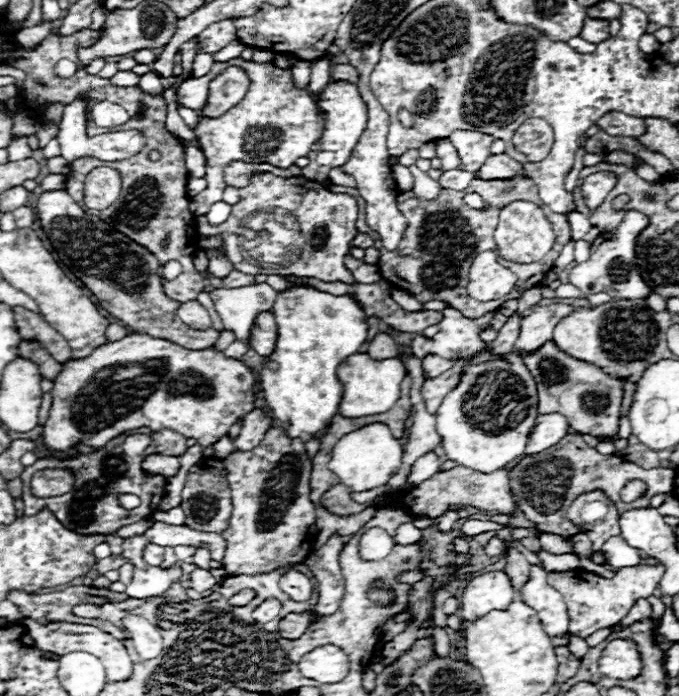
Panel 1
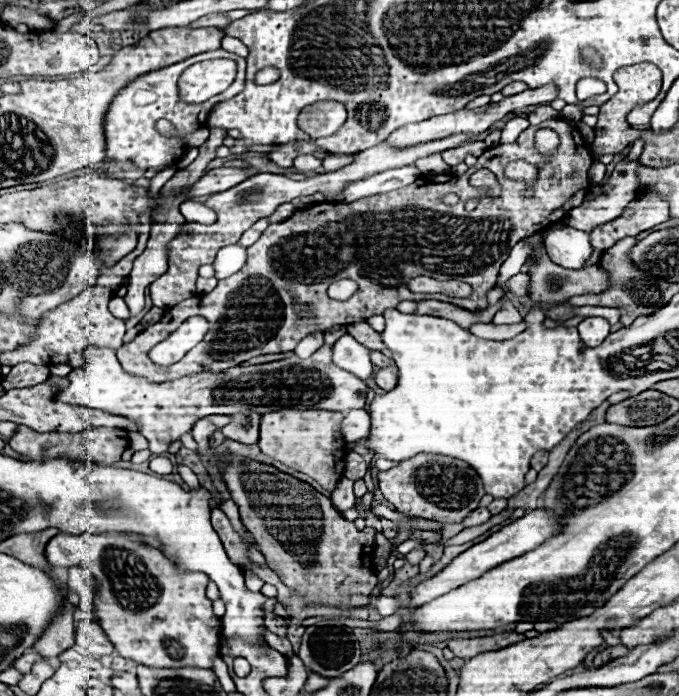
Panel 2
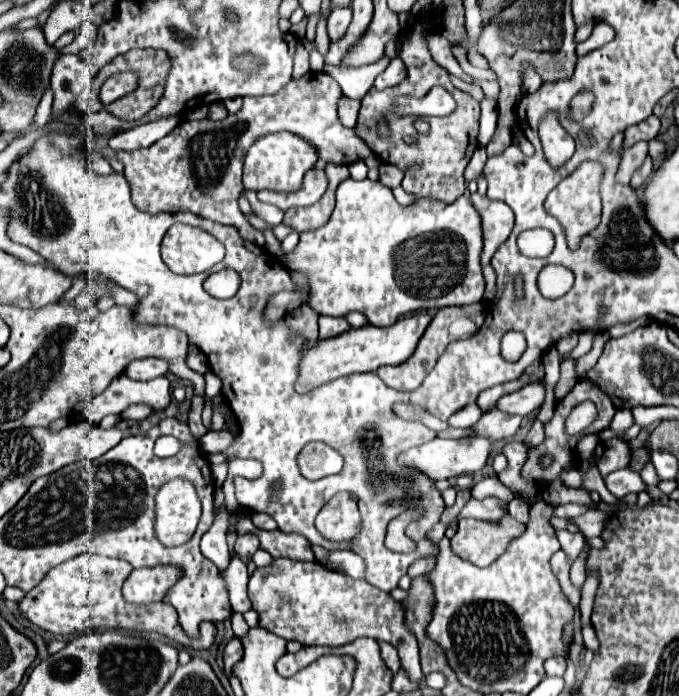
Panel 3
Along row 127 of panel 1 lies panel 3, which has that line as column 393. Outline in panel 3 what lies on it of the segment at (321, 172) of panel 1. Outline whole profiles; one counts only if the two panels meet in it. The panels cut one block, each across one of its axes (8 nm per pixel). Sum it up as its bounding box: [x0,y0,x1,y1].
[296,312,432,394]

